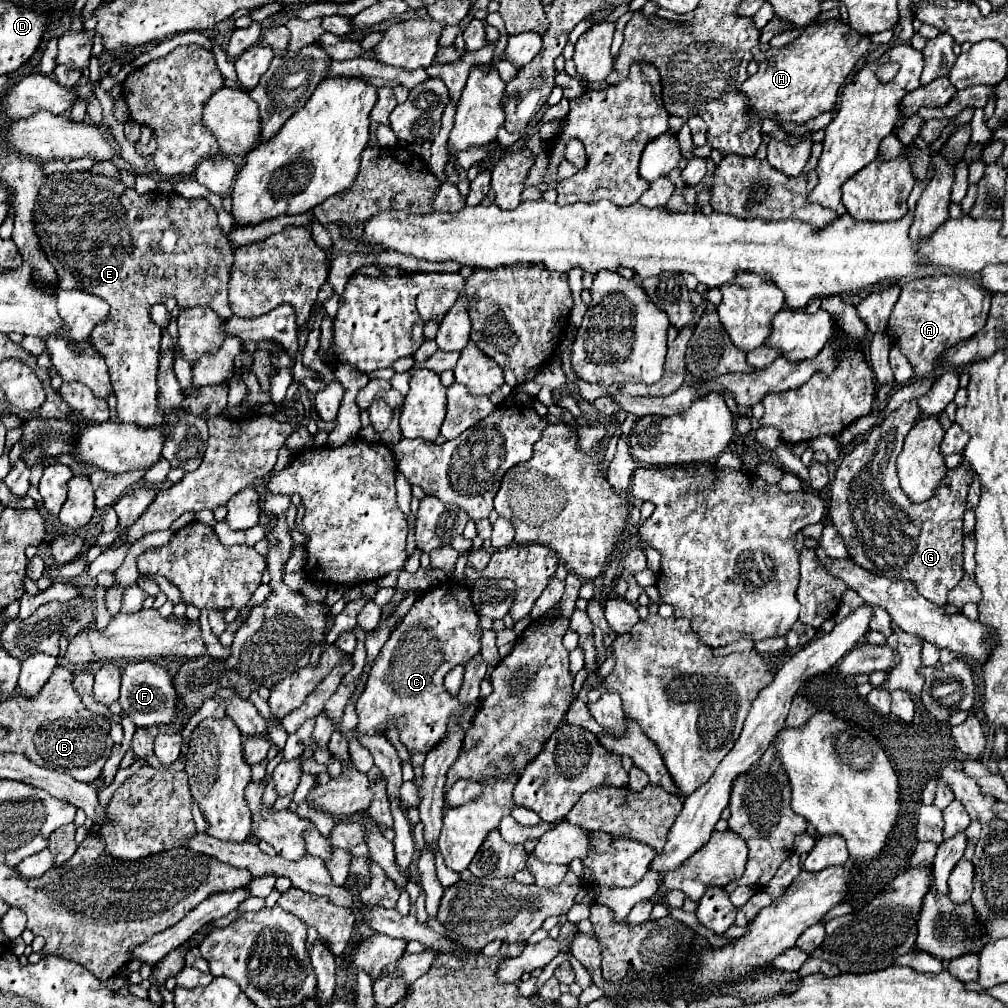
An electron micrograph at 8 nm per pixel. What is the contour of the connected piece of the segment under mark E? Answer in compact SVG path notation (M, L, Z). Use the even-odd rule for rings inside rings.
M55 172L45 178L45 184L39 190L37 204L33 206L33 224L43 252L57 272L61 288L77 288L95 294L111 306L111 318L91 332L91 344L101 352L109 366L121 422L133 422L143 428L159 426L163 422L161 408L157 408L161 327L149 316L151 306L173 296L181 310L207 306L223 320L233 316L227 288L235 252L217 224L215 208L205 198L187 200L177 192L165 194L161 190L153 190L137 194L135 188L125 186L121 180L109 180L101 174ZM147 238L155 246L147 246Z

